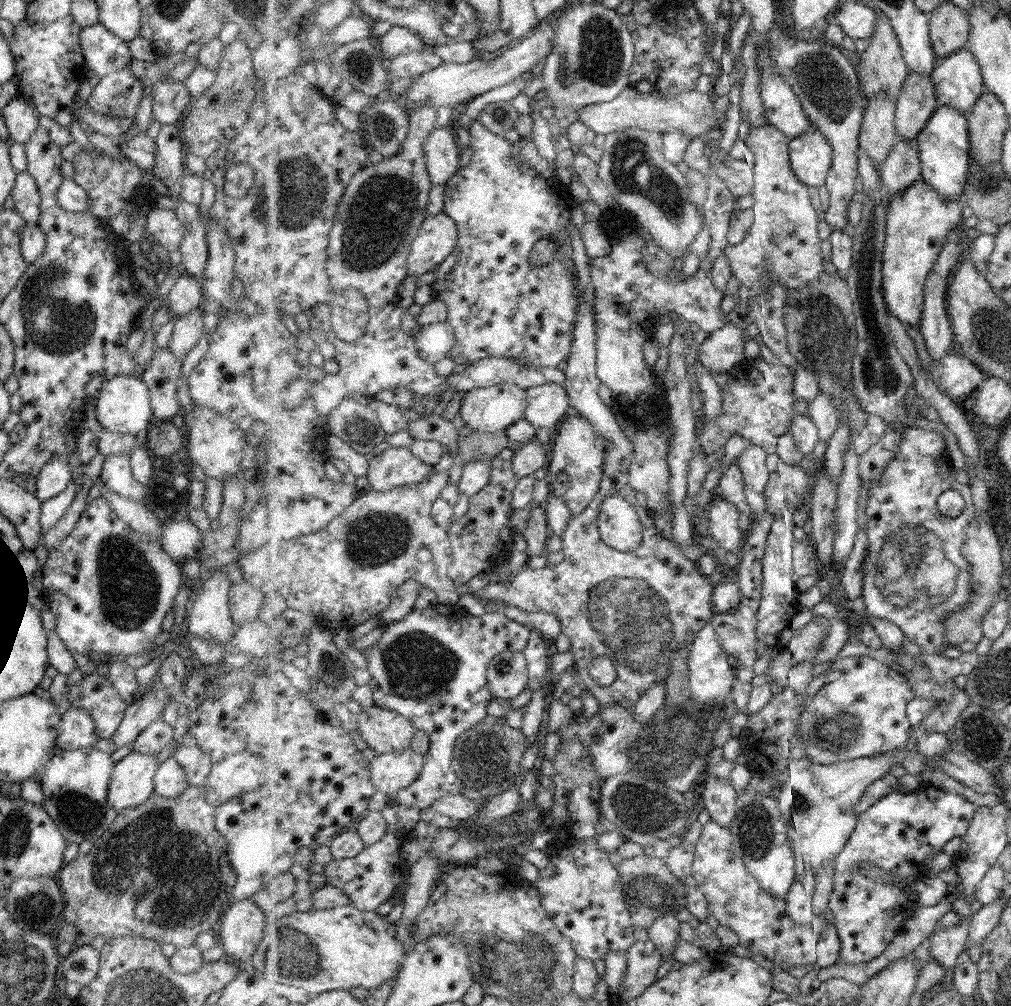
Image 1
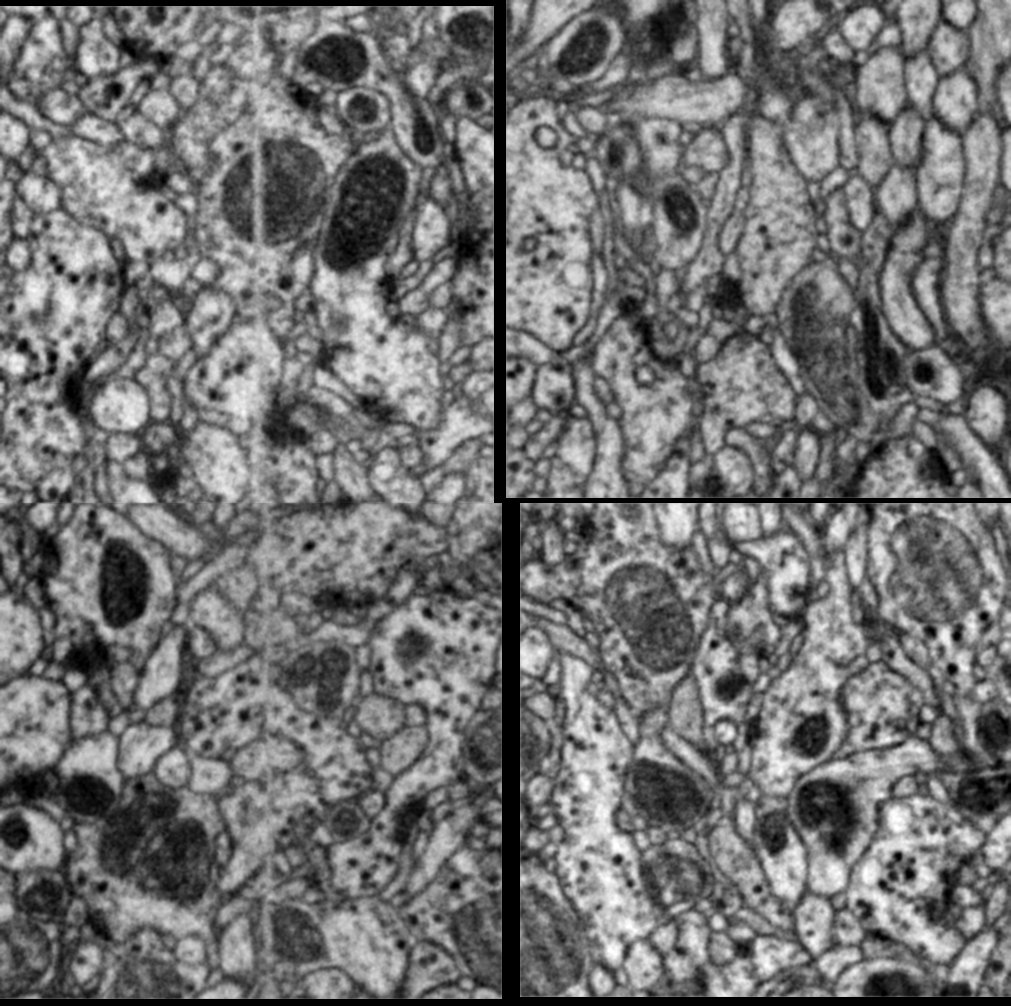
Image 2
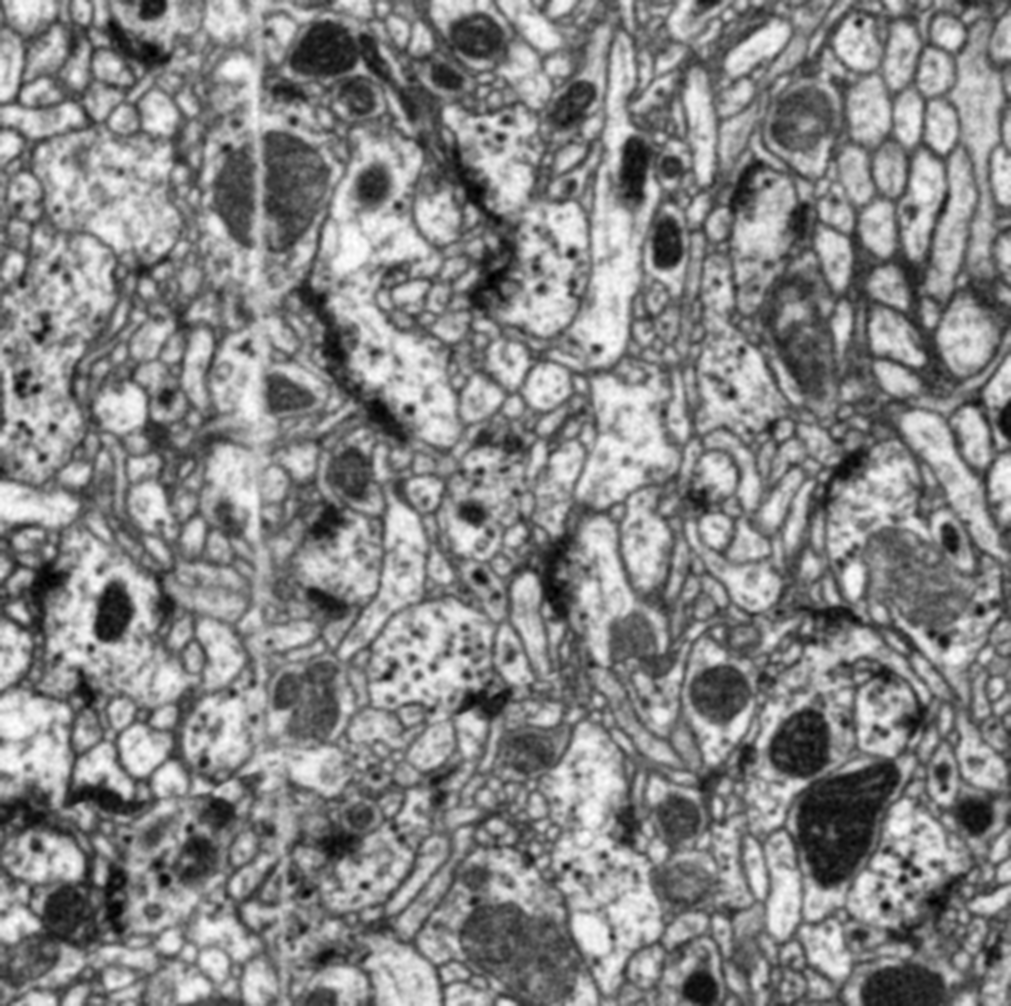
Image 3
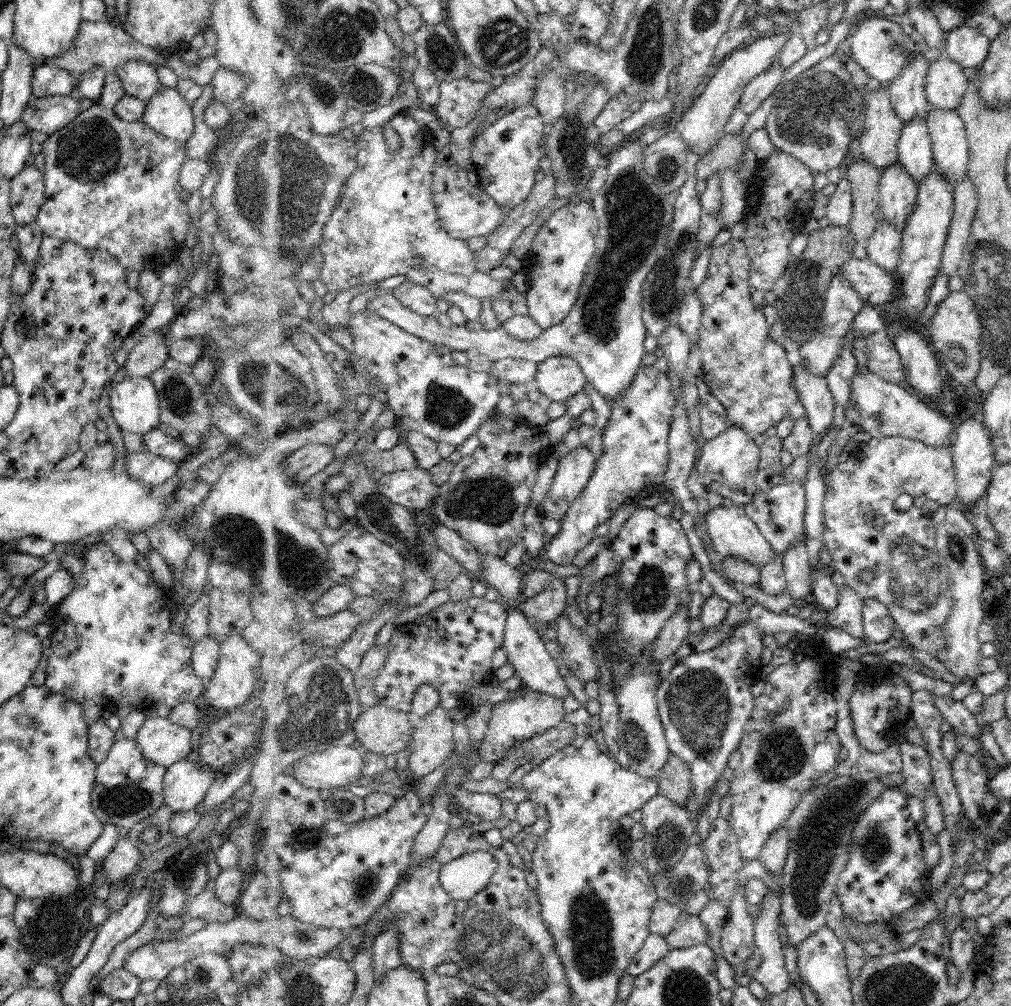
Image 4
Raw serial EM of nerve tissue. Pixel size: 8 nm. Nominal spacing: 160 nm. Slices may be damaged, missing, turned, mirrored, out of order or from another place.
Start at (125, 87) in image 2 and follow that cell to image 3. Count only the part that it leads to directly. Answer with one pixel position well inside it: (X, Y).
(98, 100)

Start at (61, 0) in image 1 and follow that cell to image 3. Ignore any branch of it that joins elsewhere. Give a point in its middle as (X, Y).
(6, 49)

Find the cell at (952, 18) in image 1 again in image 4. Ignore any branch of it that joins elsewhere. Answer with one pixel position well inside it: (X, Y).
(948, 83)

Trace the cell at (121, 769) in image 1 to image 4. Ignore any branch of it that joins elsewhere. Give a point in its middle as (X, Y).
(162, 741)

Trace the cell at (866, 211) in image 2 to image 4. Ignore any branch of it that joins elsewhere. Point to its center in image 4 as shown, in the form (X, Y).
(841, 205)

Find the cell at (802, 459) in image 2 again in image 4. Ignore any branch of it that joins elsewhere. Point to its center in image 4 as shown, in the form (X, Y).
(780, 515)

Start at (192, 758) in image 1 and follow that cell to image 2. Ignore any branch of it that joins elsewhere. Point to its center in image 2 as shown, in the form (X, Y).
(208, 777)

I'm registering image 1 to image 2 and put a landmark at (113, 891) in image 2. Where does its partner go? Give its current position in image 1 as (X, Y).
(118, 906)

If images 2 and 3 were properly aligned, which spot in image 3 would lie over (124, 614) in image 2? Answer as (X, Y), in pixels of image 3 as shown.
(116, 624)

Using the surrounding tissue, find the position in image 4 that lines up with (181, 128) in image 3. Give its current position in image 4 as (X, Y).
(193, 125)

